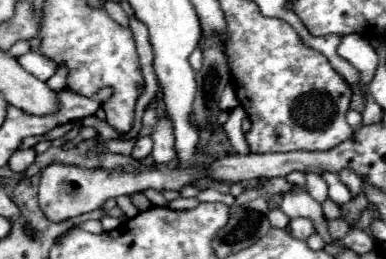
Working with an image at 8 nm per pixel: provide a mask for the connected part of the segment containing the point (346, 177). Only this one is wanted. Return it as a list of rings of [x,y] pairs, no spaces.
[[[342,168],[340,170],[340,180],[352,190],[352,196],[360,194],[362,192],[362,180],[358,174],[354,174],[350,168]]]

